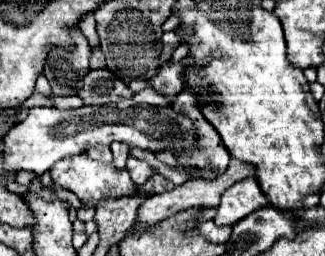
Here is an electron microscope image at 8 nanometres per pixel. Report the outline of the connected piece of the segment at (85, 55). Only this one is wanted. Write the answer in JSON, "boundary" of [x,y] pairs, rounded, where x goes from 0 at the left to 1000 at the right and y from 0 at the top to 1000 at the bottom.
{"boundary":[[[237,102],[212,109],[212,133],[231,164],[225,188],[218,195],[194,180],[157,188],[132,266],[132,289],[145,297],[169,375],[237,367],[237,352],[255,336],[255,297],[274,281],[280,188],[268,148]]]}

